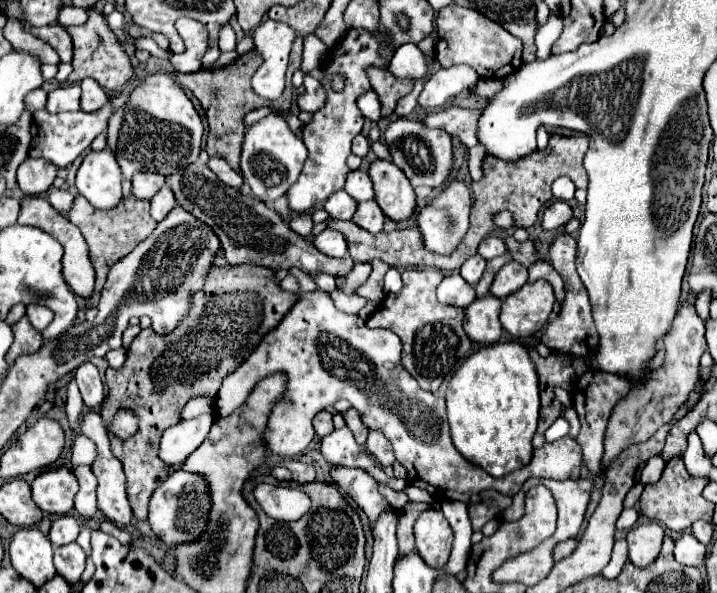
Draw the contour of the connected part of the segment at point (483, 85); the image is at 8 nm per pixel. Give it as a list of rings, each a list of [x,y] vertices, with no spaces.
[[[482,78],[477,83],[477,94],[485,96],[485,99],[491,99],[495,92],[502,88],[502,80],[497,78]]]

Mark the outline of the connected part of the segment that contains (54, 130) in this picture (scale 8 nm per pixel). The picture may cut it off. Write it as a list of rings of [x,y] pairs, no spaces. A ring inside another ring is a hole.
[[[107,104],[105,108],[101,108],[99,112],[87,114],[87,112],[59,112],[59,114],[49,114],[47,110],[37,110],[33,114],[33,124],[31,124],[31,146],[29,146],[29,156],[31,158],[45,158],[49,162],[53,162],[57,168],[67,168],[69,164],[73,164],[73,160],[85,150],[89,148],[89,144],[95,140],[95,136],[99,136],[101,132],[105,132],[107,128],[107,120],[111,116],[111,106]]]

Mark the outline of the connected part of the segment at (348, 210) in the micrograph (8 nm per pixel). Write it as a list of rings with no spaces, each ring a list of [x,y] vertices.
[[[345,190],[331,194],[325,202],[325,210],[329,212],[329,216],[337,220],[351,220],[351,216],[355,214],[355,208],[357,208],[357,202]]]

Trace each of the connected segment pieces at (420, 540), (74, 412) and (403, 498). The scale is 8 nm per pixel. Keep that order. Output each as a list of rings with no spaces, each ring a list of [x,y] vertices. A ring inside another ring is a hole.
[[[435,508],[423,510],[413,526],[413,532],[417,542],[417,552],[421,554],[425,564],[435,570],[445,570],[451,556],[453,532],[443,512]]]
[[[71,378],[67,384],[67,416],[69,416],[69,424],[73,430],[77,430],[81,414],[83,414],[83,400],[81,400],[75,380]]]
[[[378,483],[380,493],[389,501],[389,504],[396,510],[401,510],[407,502],[409,502],[408,496],[404,491],[396,491],[383,483]]]

